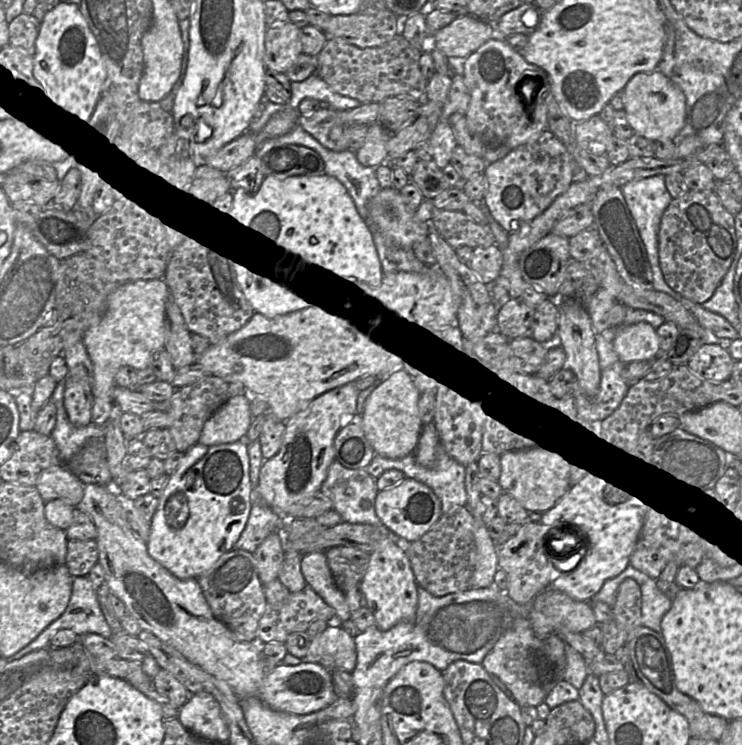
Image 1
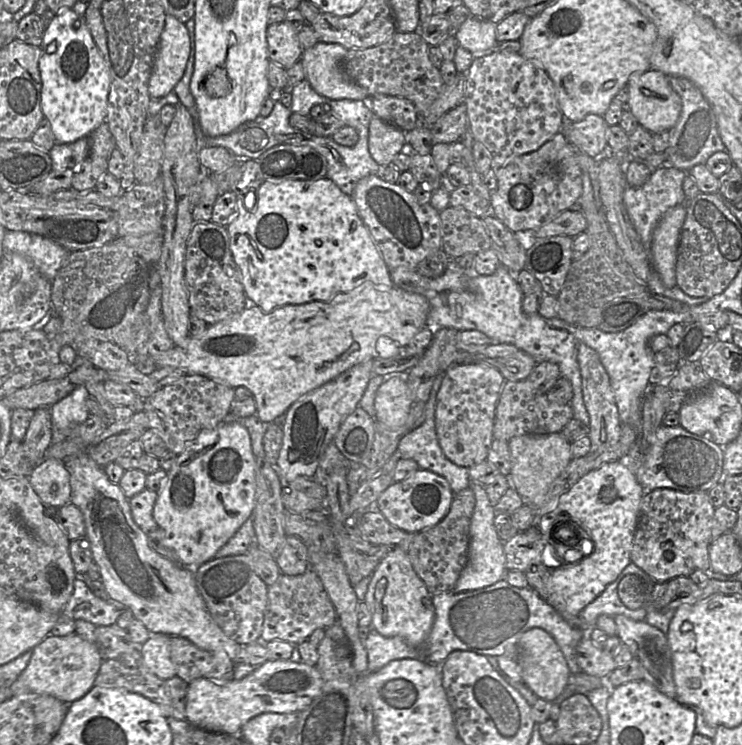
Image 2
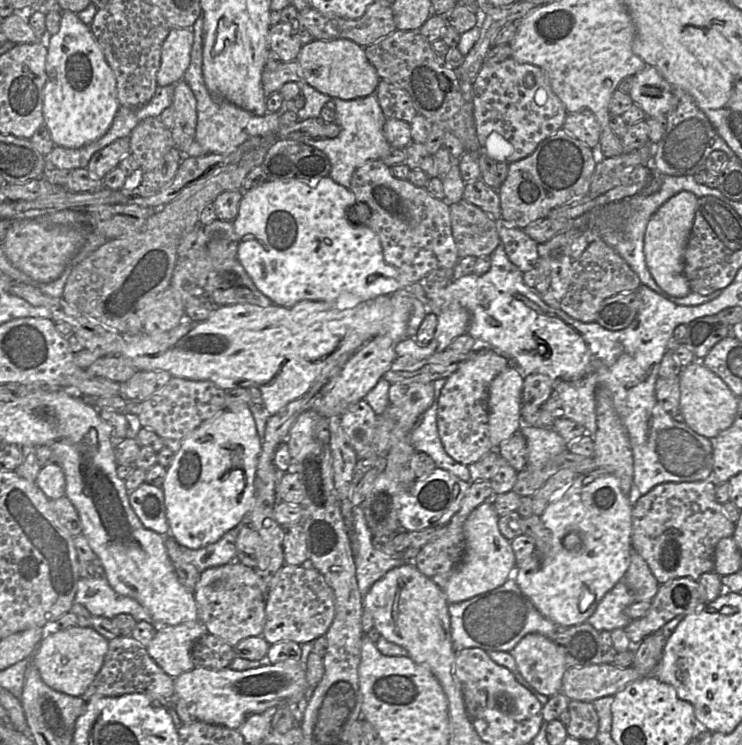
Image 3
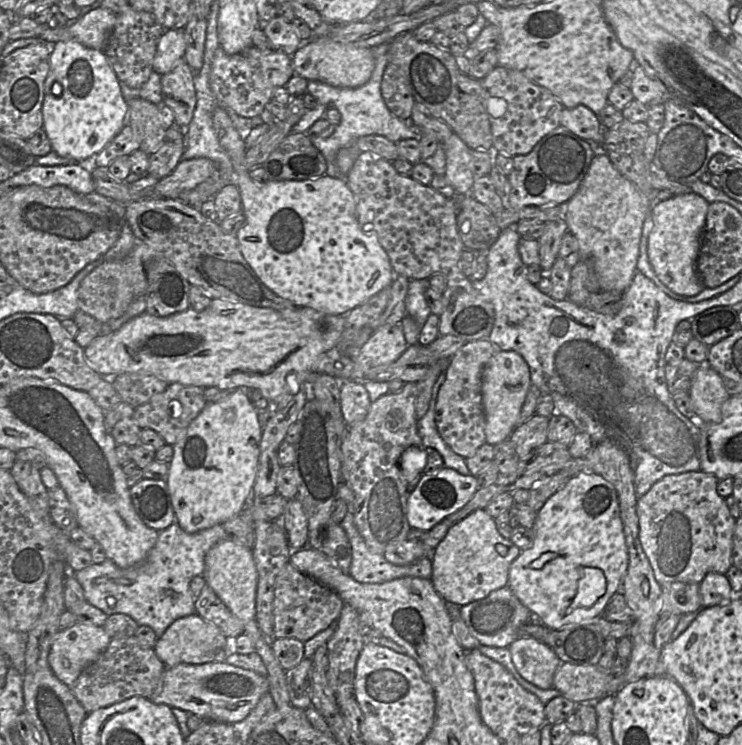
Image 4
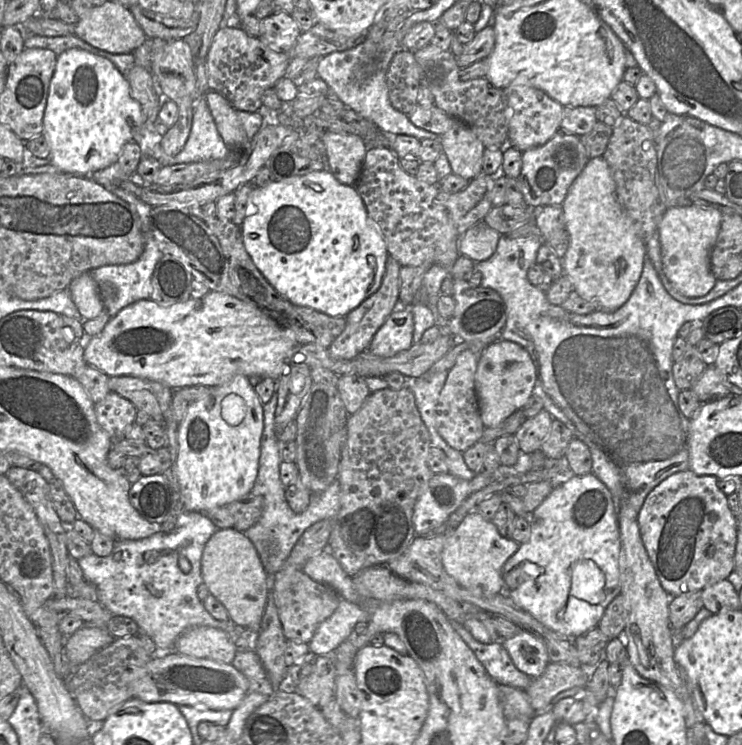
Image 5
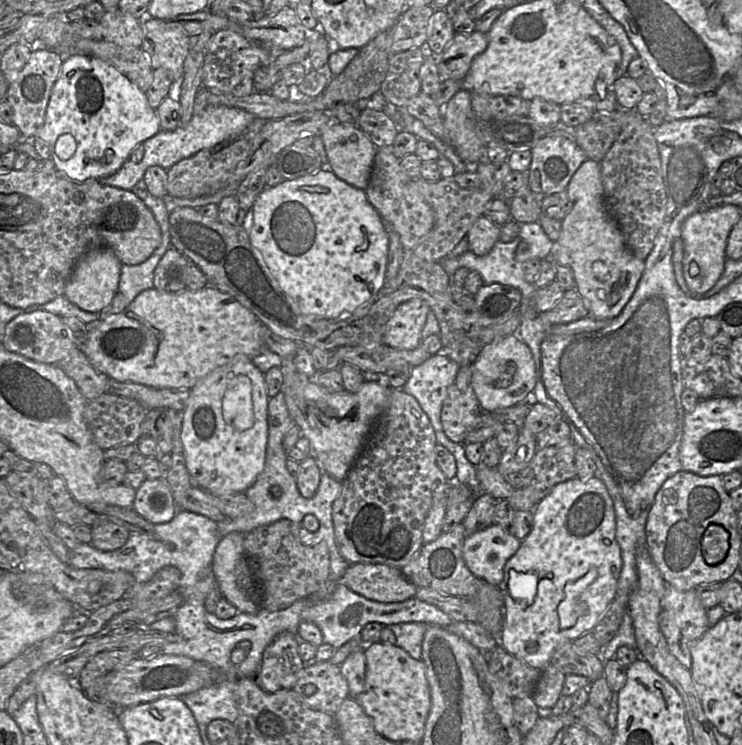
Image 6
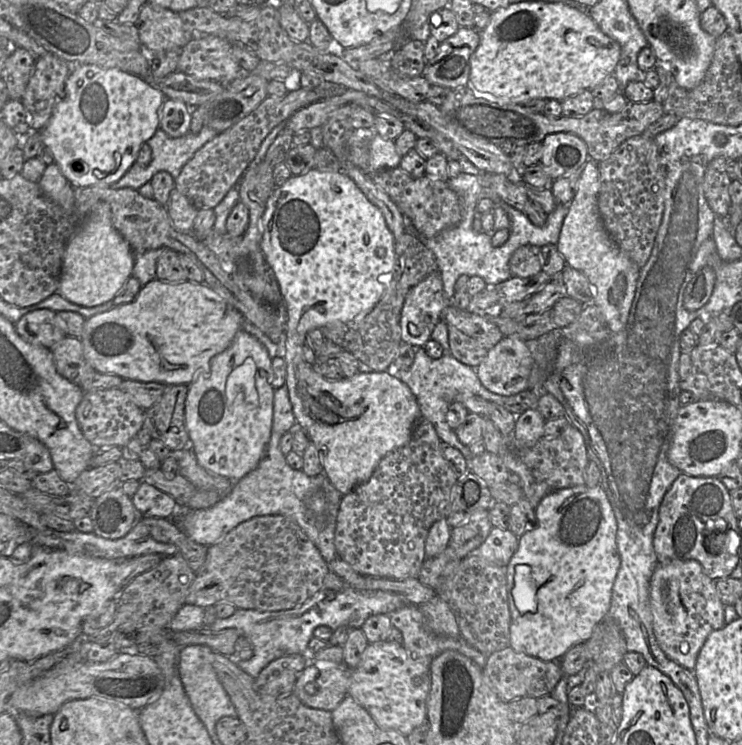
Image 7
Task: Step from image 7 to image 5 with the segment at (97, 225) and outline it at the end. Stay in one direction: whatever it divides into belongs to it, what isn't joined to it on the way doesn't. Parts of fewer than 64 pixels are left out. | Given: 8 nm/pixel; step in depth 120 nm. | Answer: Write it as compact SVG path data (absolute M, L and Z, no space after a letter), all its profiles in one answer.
M89 272L72 280L68 288L83 320L94 319L103 312L104 304L100 296L99 285Z

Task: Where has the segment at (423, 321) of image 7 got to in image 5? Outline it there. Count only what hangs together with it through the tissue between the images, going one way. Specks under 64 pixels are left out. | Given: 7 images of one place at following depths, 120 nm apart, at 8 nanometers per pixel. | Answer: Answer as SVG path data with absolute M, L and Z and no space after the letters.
M399 306L376 332L368 350L380 357L392 357L413 345L413 330L410 306Z

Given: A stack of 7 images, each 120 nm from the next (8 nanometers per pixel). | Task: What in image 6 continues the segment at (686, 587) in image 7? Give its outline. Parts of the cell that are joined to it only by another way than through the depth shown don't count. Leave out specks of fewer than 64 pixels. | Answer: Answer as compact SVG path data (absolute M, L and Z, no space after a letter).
M665 585L665 593L661 601L659 626L666 640L670 652L687 669L691 668L691 643L699 639L710 627L707 609L700 603L695 589L678 591L674 587Z

